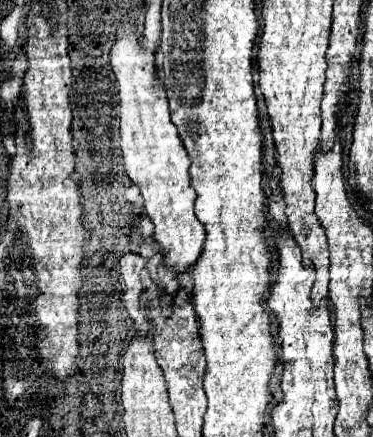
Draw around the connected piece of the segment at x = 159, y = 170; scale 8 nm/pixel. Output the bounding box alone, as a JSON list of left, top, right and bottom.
[111,21,205,295]

